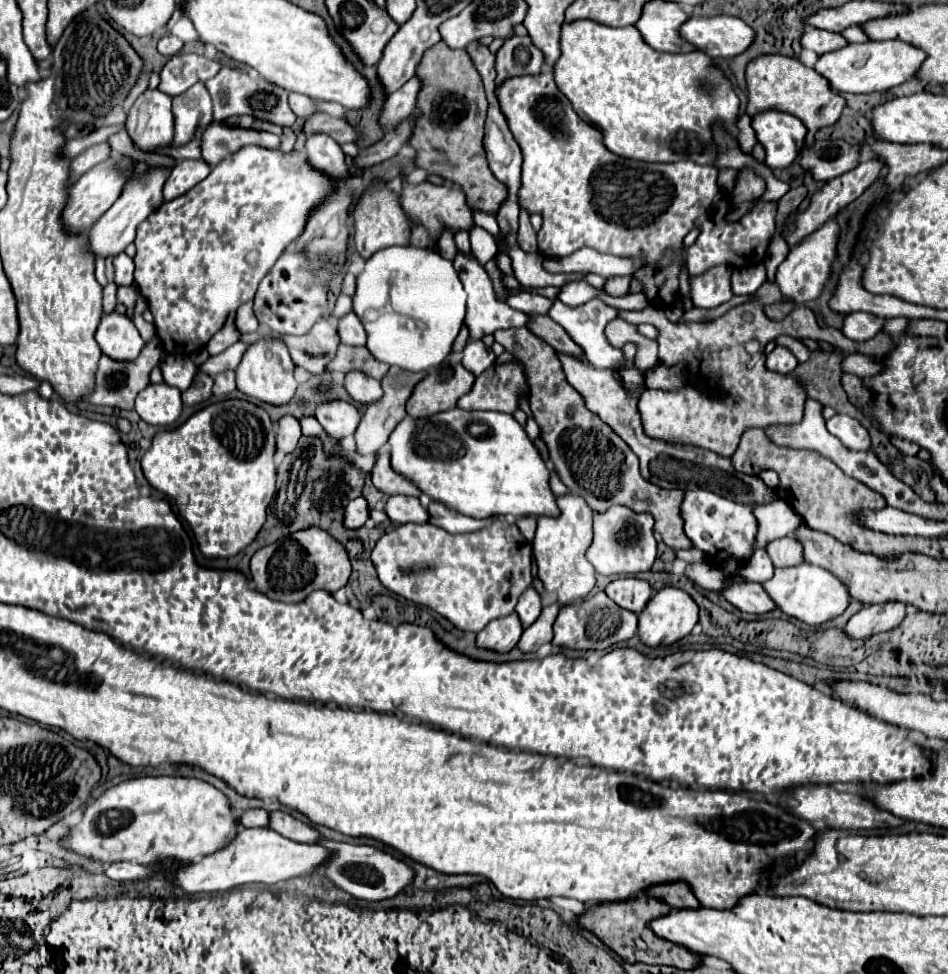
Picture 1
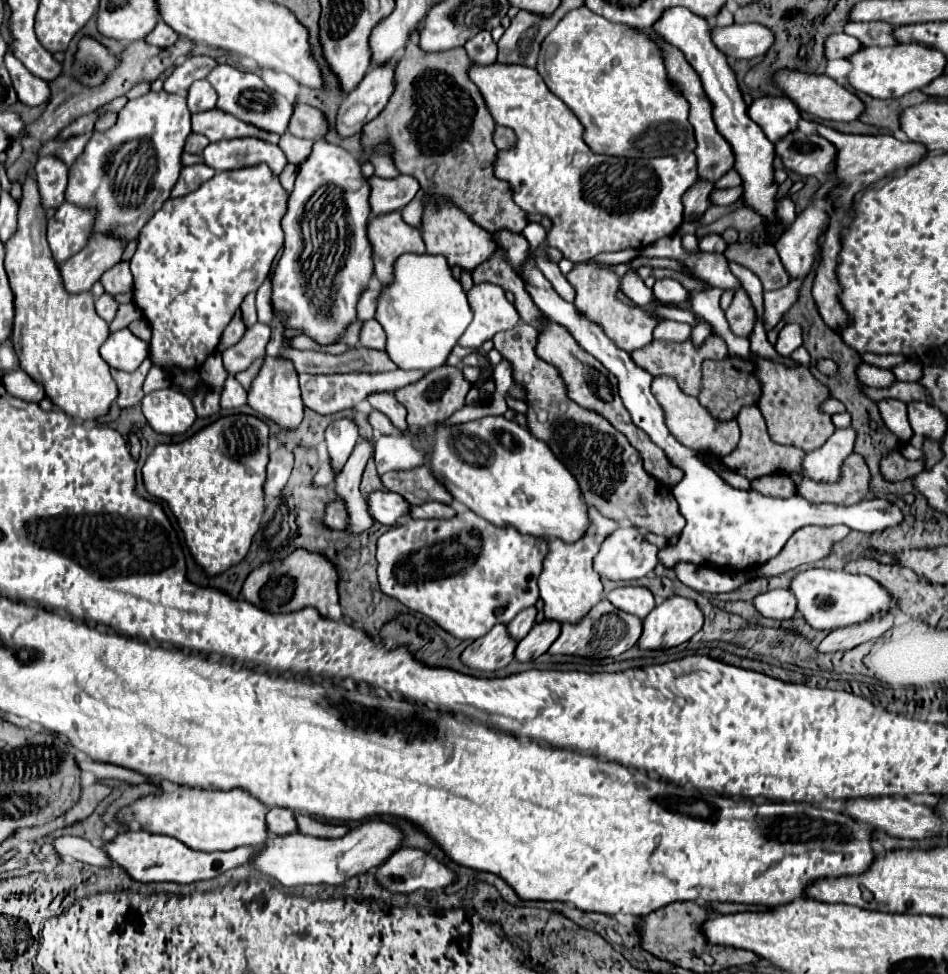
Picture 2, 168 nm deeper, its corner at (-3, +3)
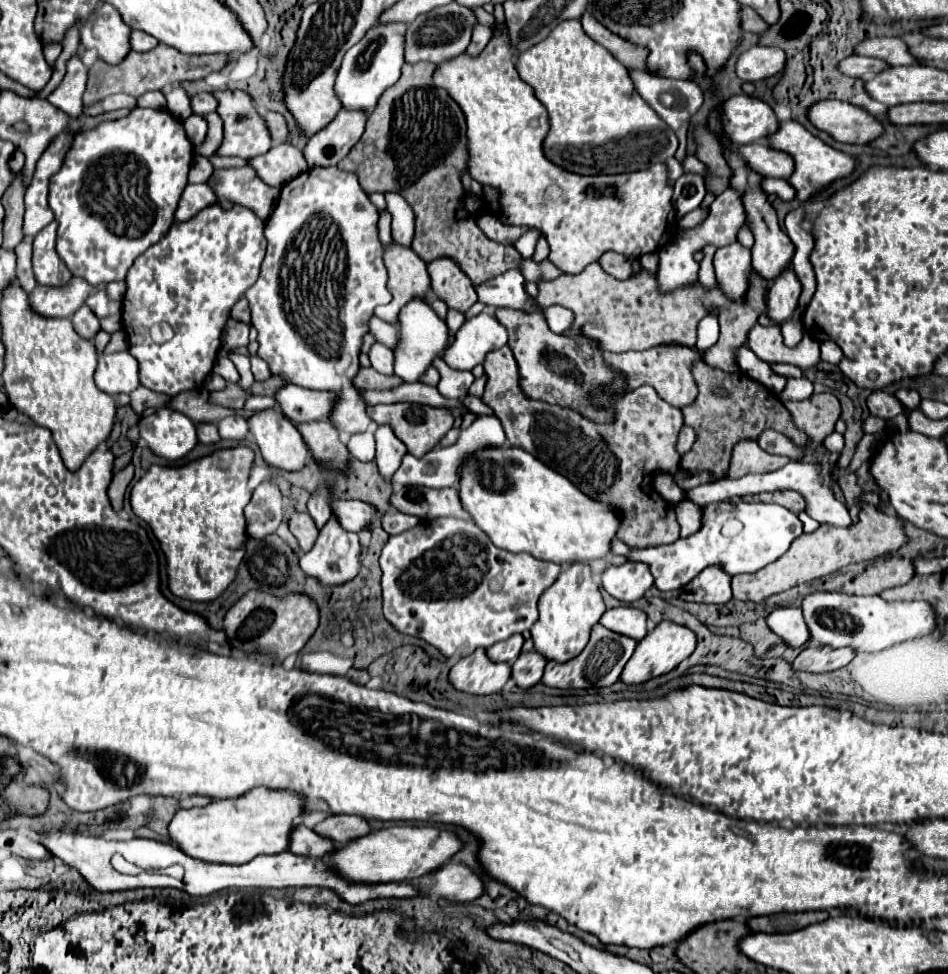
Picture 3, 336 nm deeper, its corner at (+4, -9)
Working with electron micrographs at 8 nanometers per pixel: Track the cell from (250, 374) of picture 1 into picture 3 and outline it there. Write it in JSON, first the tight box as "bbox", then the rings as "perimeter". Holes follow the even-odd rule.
{"bbox":[248,406,310,470],"perimeter":[[[276,406],[254,412],[248,418],[248,426],[266,464],[284,470],[300,470],[306,464],[310,454],[304,438]]]}

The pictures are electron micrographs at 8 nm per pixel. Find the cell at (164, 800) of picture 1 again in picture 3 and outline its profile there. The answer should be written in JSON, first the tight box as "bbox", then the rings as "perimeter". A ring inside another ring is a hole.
{"bbox":[168,788,304,864],"perimeter":[[[252,788],[238,798],[214,800],[202,808],[178,810],[168,824],[170,840],[190,858],[214,864],[242,864],[258,854],[288,850],[290,830],[304,816],[302,796],[286,790]]]}

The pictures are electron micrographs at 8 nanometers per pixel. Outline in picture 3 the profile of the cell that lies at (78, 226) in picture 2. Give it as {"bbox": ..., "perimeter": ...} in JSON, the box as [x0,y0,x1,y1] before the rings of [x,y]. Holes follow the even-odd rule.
{"bbox":[32,220,72,286],"perimeter":[[[54,220],[34,238],[34,254],[32,254],[34,274],[36,280],[46,286],[60,286],[68,282],[68,278],[72,276],[56,252],[56,228],[58,222]]]}

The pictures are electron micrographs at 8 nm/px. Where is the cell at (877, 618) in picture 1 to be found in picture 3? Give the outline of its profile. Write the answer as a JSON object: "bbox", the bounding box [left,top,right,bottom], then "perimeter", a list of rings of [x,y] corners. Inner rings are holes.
{"bbox":[792,646,856,672],"perimeter":[[[808,646],[792,662],[794,670],[806,672],[832,672],[846,666],[856,656],[852,648],[830,648],[830,646]]]}

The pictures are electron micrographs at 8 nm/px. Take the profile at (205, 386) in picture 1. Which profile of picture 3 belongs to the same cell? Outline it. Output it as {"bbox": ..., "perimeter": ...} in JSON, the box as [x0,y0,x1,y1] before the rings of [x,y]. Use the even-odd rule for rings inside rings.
{"bbox":[196,422,220,444],"perimeter":[[[200,422],[200,424],[196,424],[196,430],[198,430],[198,440],[204,442],[204,444],[212,444],[212,442],[218,442],[220,440],[216,424]]]}

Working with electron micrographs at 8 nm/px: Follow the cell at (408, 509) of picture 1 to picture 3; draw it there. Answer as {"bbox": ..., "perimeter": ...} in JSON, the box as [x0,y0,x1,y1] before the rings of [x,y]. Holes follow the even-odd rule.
{"bbox":[332,500,376,532],"perimeter":[[[336,500],[332,512],[340,518],[340,524],[350,532],[362,532],[372,528],[376,508],[362,500]]]}

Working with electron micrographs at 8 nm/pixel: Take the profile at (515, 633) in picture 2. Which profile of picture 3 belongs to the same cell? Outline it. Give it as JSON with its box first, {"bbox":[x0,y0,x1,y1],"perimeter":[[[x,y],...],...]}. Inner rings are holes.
{"bbox":[488,634,524,662],"perimeter":[[[514,634],[512,638],[490,646],[488,648],[488,658],[494,660],[494,662],[510,662],[510,660],[516,660],[516,656],[522,650],[522,642],[524,642],[522,634]]]}

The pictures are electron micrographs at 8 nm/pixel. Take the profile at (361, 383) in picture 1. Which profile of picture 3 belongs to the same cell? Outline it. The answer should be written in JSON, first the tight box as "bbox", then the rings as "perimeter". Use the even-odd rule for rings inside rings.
{"bbox":[376,426,406,480],"perimeter":[[[378,426],[376,432],[376,464],[380,474],[388,480],[400,466],[402,454],[406,454],[406,446],[402,440],[396,438],[390,426]]]}

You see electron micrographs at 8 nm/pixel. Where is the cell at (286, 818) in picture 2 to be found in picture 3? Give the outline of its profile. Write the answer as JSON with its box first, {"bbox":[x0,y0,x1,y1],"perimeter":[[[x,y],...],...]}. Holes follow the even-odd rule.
{"bbox":[288,824,336,860],"perimeter":[[[298,824],[298,826],[290,832],[288,850],[290,850],[292,854],[318,860],[318,858],[324,858],[326,854],[330,854],[334,848],[336,848],[336,844],[332,844],[330,840],[318,836],[316,832],[312,832],[312,830],[310,830],[308,826],[304,826],[304,824]]]}

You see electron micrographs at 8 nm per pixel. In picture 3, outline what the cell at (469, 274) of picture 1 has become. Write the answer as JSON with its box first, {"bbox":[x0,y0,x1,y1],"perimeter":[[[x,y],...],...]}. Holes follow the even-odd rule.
{"bbox":[444,312,506,370],"perimeter":[[[480,312],[460,326],[454,344],[444,354],[444,362],[454,370],[472,370],[476,364],[484,362],[484,356],[490,350],[496,350],[506,342],[506,330],[500,326],[498,318]]]}

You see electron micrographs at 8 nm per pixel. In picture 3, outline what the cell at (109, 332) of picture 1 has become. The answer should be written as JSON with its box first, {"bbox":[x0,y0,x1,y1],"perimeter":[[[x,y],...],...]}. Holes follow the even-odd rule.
{"bbox":[94,350,140,394],"perimeter":[[[124,350],[114,354],[102,354],[98,358],[98,368],[94,372],[96,386],[108,394],[130,394],[140,386],[138,382],[138,362]]]}

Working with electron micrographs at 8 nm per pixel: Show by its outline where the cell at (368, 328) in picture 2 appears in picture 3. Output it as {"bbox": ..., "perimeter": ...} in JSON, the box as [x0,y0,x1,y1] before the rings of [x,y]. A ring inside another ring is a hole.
{"bbox":[368,342,394,374],"perimeter":[[[376,342],[376,344],[370,348],[368,358],[370,358],[374,370],[378,370],[378,372],[382,372],[382,374],[394,374],[394,370],[392,370],[392,350],[390,350],[388,346]]]}

